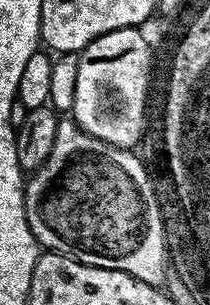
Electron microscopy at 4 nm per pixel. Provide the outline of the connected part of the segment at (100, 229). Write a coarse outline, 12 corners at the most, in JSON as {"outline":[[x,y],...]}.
{"outline":[[59,118],[25,180],[46,251],[168,279],[150,171]]}

